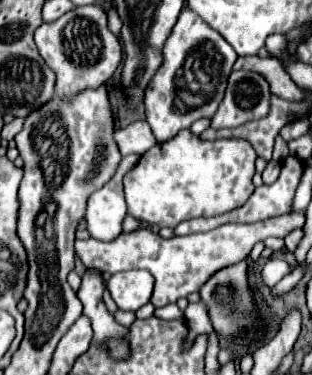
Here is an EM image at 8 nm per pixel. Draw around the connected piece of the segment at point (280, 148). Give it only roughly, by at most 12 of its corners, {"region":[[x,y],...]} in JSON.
{"region":[[278,134],[272,159],[282,161],[289,155],[287,143]]}

